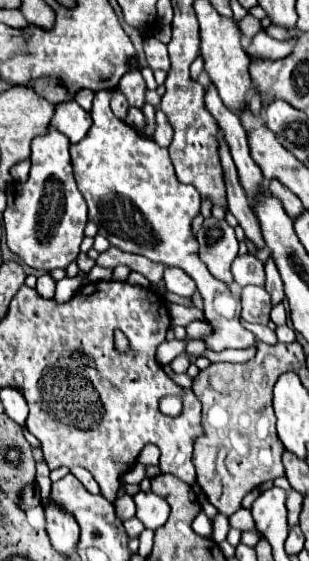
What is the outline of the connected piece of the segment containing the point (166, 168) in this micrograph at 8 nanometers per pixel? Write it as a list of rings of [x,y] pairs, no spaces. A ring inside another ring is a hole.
[[[100,90],[94,94],[90,110],[94,124],[82,142],[70,144],[74,178],[88,204],[88,220],[98,226],[98,234],[112,246],[142,254],[166,266],[178,266],[192,276],[204,298],[204,318],[214,326],[214,334],[204,340],[208,348],[220,352],[226,348],[254,346],[254,334],[238,322],[238,292],[218,282],[198,260],[198,242],[190,230],[192,220],[200,214],[202,198],[198,190],[176,178],[168,148],[158,146],[154,140],[114,116],[110,110],[112,94],[114,90]]]

